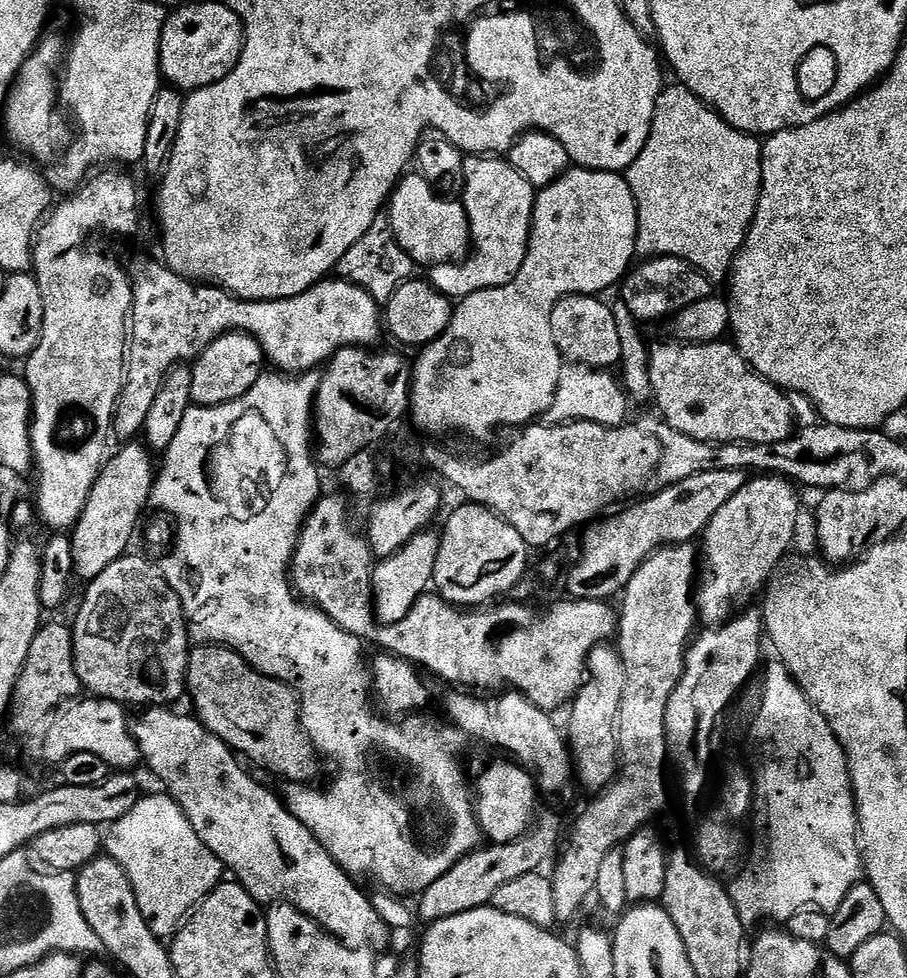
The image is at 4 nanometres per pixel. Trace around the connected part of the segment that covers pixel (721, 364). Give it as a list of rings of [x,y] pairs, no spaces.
[[[725,342],[667,343],[651,349],[649,366],[654,404],[660,407],[659,415],[671,428],[695,440],[707,440],[709,444],[715,445],[730,442],[739,444],[780,442],[793,435],[794,415],[791,399],[781,389],[775,388],[769,380],[763,380],[748,365],[745,353],[739,347],[731,343],[724,344]]]

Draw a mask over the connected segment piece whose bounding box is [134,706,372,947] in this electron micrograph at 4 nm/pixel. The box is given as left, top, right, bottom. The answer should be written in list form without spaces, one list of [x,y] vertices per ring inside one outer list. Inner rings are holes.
[[[168,706],[149,707],[147,711],[145,711],[148,713],[146,713],[140,721],[135,721],[134,735],[136,743],[140,745],[140,754],[143,763],[145,765],[148,763],[149,770],[152,771],[162,783],[168,786],[166,787],[167,791],[176,797],[179,807],[183,808],[188,822],[192,824],[193,830],[197,832],[201,842],[223,862],[225,869],[227,869],[229,873],[233,872],[233,874],[236,875],[233,877],[235,877],[238,883],[240,883],[261,906],[271,906],[285,900],[287,903],[295,904],[296,907],[303,910],[310,919],[315,920],[320,927],[327,929],[333,937],[343,941],[348,947],[361,947],[364,943],[372,946],[372,932],[368,932],[368,928],[364,928],[364,924],[368,924],[368,920],[348,920],[348,894],[346,894],[346,888],[344,888],[344,886],[340,886],[340,896],[342,896],[342,898],[336,898],[336,900],[334,900],[334,882],[342,882],[342,884],[344,884],[344,882],[351,882],[353,877],[348,875],[345,880],[342,880],[342,878],[332,878],[332,880],[330,880],[330,878],[324,878],[324,868],[326,868],[326,870],[330,872],[330,876],[332,876],[332,874],[338,874],[338,869],[340,869],[339,865],[336,864],[330,853],[315,841],[314,835],[310,834],[310,830],[290,812],[284,804],[283,799],[281,799],[275,791],[272,793],[270,789],[263,788],[250,773],[243,772],[239,764],[241,761],[237,759],[232,749],[229,748],[228,745],[223,744],[217,736],[213,736],[212,733],[200,723],[195,715],[189,714],[189,716],[183,716],[180,712],[172,711],[176,710]]]

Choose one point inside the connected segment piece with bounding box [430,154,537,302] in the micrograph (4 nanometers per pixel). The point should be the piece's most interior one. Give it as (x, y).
(499, 203)

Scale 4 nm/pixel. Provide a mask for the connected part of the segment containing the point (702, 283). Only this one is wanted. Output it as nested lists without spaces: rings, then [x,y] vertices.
[[[653,256],[637,263],[618,288],[618,296],[626,302],[630,313],[640,322],[667,321],[686,306],[707,300],[713,292],[713,281],[687,260],[679,260],[676,256]]]

